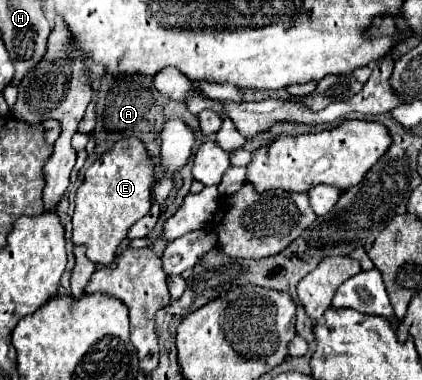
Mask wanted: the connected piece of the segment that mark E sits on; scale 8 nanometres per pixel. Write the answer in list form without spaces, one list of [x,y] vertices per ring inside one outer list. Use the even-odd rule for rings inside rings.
[[[137,138],[119,140],[109,152],[93,162],[75,196],[73,214],[73,244],[87,246],[87,258],[107,266],[117,252],[117,246],[127,238],[129,228],[151,210],[153,162]]]

